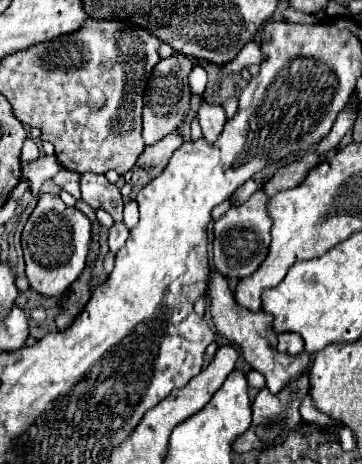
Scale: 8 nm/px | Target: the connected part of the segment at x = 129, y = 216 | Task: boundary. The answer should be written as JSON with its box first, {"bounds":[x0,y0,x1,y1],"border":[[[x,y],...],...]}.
{"bounds":[124,200,138,228],"border":[[[128,200],[124,206],[124,224],[128,228],[134,228],[136,222],[138,222],[138,204],[136,200]]]}

